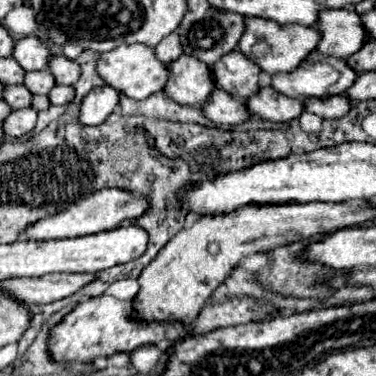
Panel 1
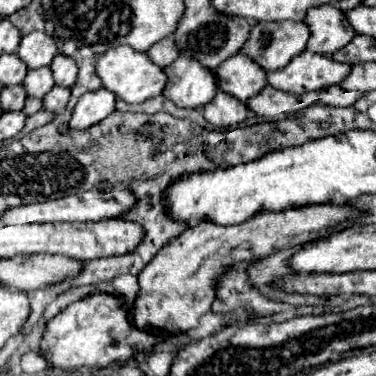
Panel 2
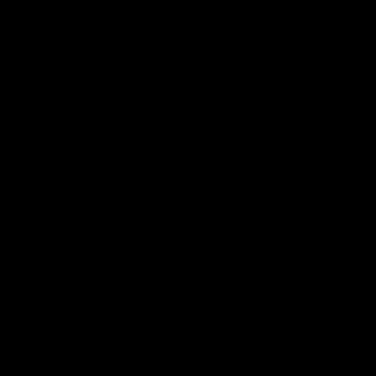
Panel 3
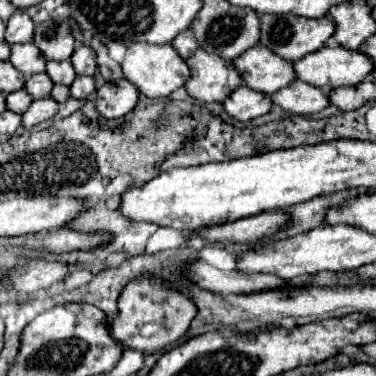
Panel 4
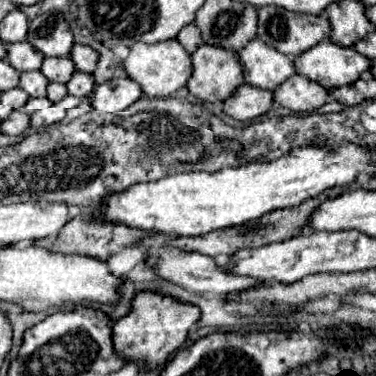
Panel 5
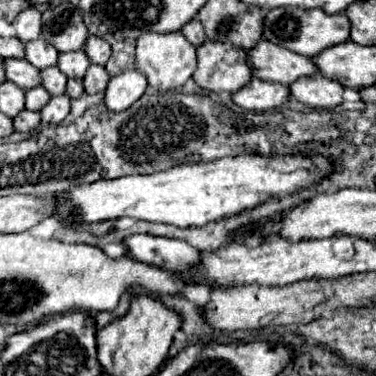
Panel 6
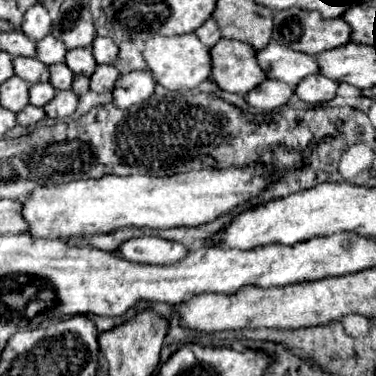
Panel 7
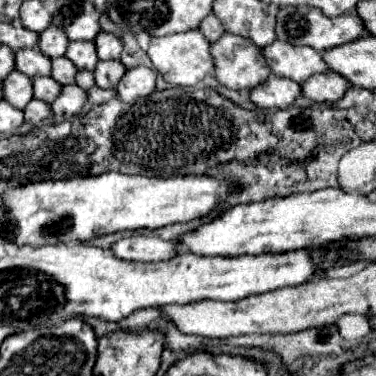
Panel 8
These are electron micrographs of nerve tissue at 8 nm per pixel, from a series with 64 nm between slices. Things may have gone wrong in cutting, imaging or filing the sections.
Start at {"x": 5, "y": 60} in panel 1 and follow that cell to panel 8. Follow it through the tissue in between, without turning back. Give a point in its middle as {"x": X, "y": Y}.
{"x": 54, "y": 44}

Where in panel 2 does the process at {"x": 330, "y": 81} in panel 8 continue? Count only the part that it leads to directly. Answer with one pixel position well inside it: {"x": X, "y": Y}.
{"x": 271, "y": 103}

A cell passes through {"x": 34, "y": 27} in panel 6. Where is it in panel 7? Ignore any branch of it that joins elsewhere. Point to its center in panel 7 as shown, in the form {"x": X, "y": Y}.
{"x": 37, "y": 25}

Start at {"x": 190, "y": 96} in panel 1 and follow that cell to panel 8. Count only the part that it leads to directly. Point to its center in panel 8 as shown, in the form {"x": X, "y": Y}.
{"x": 238, "y": 66}

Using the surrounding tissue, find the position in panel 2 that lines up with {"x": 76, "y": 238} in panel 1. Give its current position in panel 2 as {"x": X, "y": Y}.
{"x": 86, "y": 223}

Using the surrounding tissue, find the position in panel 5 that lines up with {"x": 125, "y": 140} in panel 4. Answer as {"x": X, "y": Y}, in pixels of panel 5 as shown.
{"x": 132, "y": 143}

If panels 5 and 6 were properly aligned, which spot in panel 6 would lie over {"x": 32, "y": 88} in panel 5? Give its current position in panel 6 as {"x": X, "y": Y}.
{"x": 47, "y": 89}

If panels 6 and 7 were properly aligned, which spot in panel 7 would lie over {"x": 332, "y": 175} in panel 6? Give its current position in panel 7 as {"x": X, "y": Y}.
{"x": 324, "y": 170}

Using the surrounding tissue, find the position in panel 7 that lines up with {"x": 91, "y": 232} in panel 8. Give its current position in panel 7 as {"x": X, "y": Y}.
{"x": 94, "y": 231}

